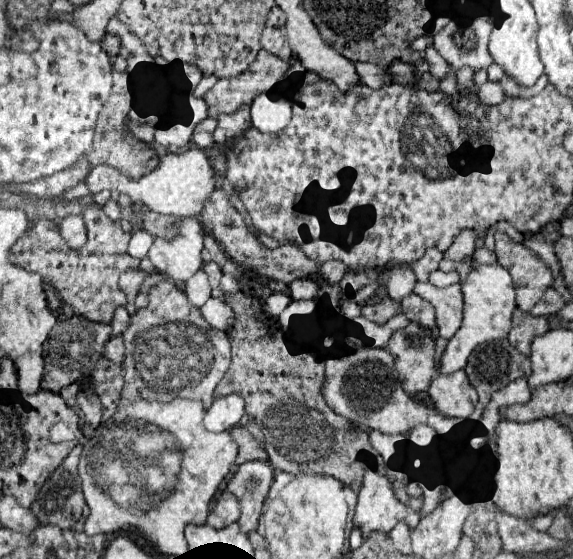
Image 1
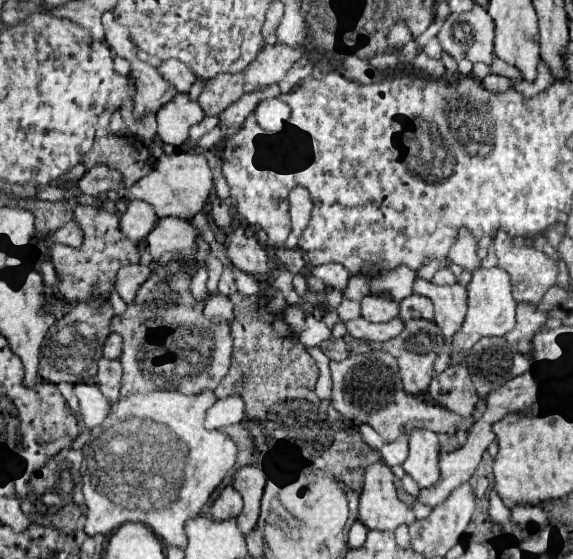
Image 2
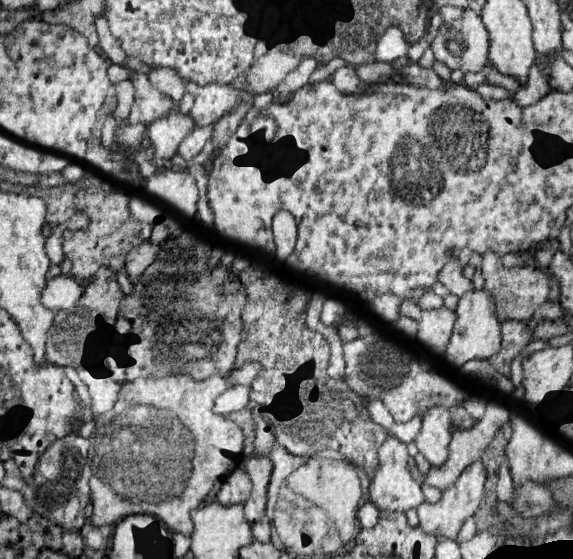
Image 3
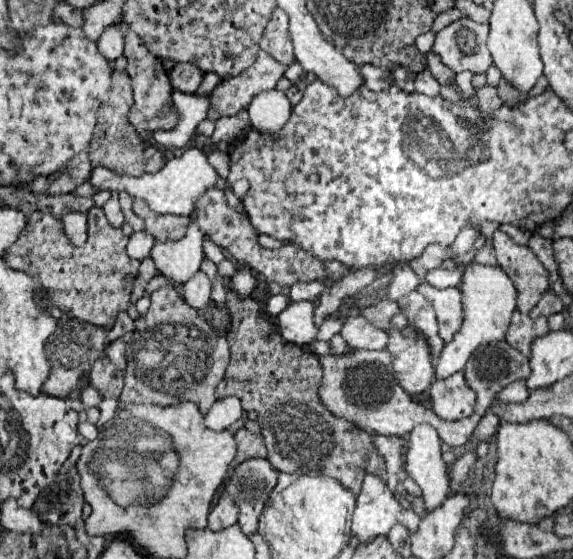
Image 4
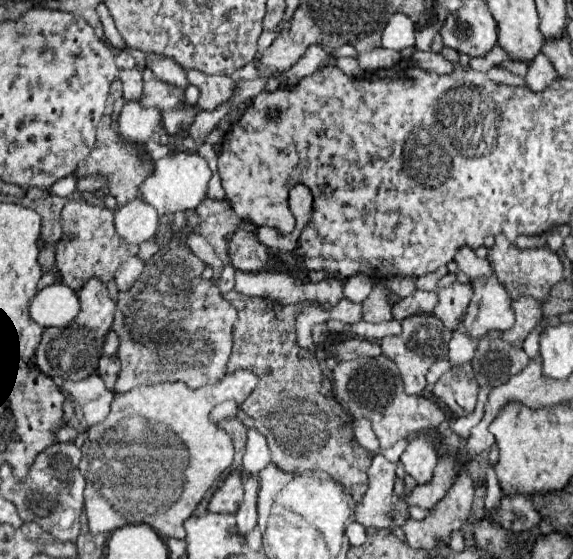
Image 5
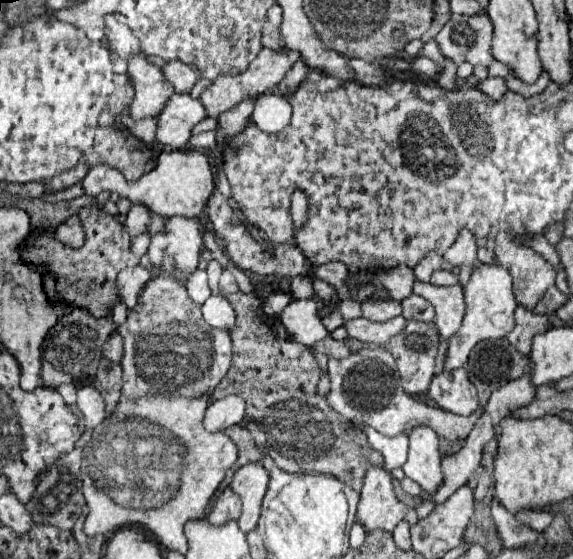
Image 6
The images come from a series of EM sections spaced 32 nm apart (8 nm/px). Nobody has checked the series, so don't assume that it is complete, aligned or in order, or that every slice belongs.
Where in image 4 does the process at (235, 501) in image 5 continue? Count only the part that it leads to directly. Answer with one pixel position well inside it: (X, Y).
(225, 515)

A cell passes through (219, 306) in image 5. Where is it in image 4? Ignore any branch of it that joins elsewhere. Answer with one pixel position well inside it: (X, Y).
(173, 356)

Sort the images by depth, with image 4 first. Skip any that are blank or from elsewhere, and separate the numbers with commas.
4, 1, 6, 2, 3, 5

